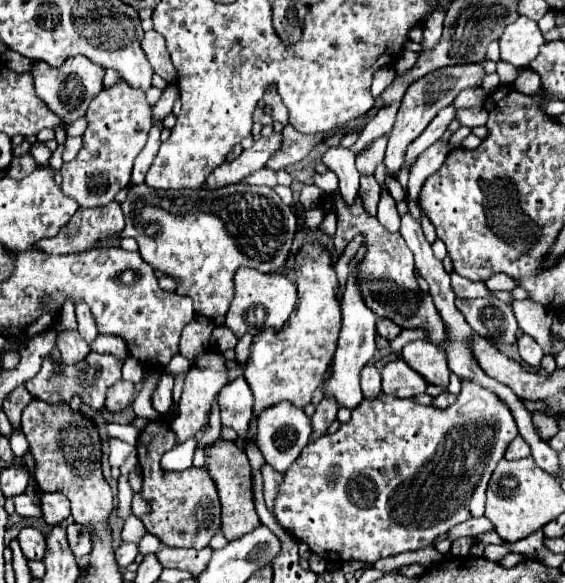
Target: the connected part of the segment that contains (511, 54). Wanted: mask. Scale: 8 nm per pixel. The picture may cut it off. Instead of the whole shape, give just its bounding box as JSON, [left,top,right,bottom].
[499,17,545,67]

